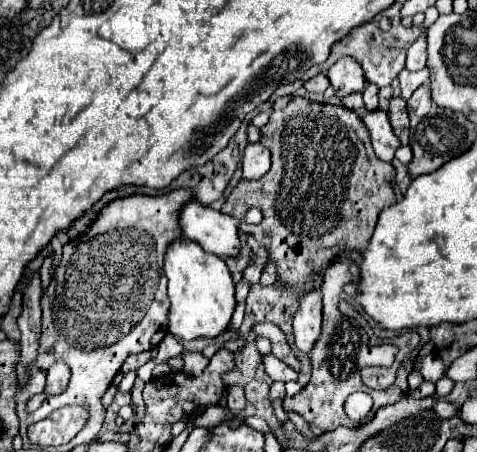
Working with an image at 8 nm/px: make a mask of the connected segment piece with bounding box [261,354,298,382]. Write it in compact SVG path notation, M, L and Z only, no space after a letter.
M272 354L261 356L266 373L274 381L287 382L290 380L297 380L298 373L286 364L284 364L282 361L278 360L276 357L272 356Z

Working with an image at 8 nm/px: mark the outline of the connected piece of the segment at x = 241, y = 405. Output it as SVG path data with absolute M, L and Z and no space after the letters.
M228 386L228 410L232 416L240 416L246 408L246 398L244 398L244 390L238 386Z

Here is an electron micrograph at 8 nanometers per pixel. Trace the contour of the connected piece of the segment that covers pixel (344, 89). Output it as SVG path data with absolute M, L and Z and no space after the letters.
M340 58L326 72L330 84L336 88L336 96L348 96L352 92L362 92L366 80L360 64L354 58Z

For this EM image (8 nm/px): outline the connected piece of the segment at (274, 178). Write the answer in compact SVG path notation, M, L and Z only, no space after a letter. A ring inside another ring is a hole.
M292 98L286 108L272 110L268 124L260 128L260 142L272 152L272 168L260 180L240 180L226 198L222 210L240 221L240 236L250 232L254 234L256 242L268 250L268 262L276 264L278 282L288 288L296 288L300 294L306 294L316 288L324 276L324 270L340 256L350 250L362 254L362 250L368 246L380 210L396 202L392 192L395 169L392 164L376 158L372 144L368 150L368 130L360 116L346 106ZM252 206L262 210L260 224L244 222L244 214Z

